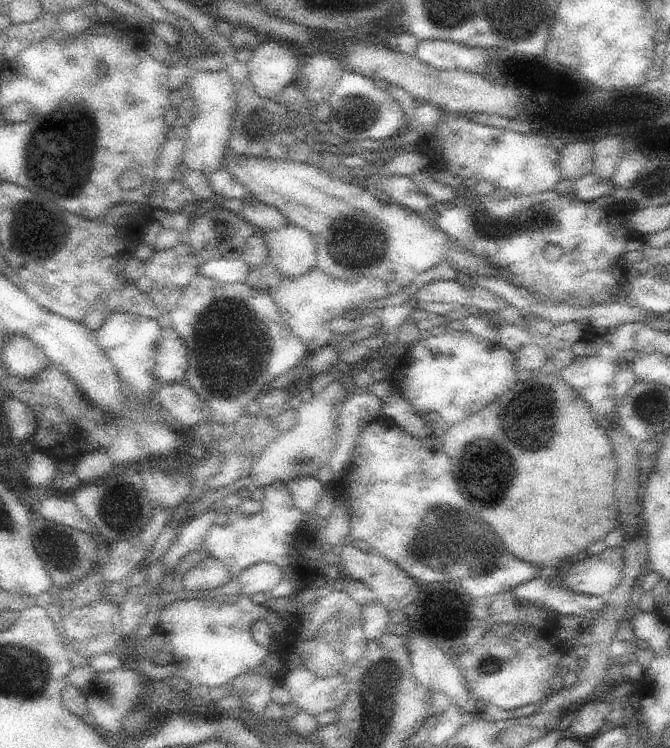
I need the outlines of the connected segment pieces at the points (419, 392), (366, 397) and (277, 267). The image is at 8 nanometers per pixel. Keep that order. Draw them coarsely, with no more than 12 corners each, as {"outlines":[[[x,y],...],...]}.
{"outlines":[[[465,329],[410,347],[400,394],[447,428],[518,382],[514,353]],[[364,389],[341,404],[329,462],[340,485],[362,429],[383,400]],[[288,222],[263,235],[269,267],[299,277],[317,266],[317,242]]]}

